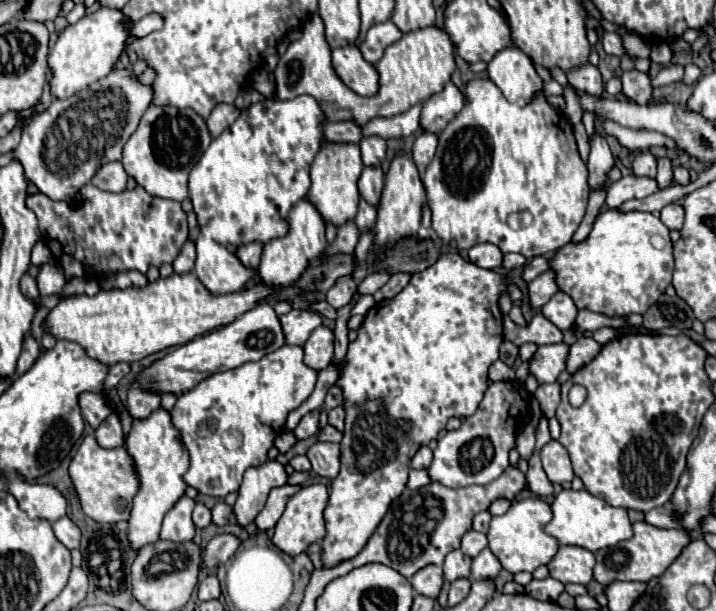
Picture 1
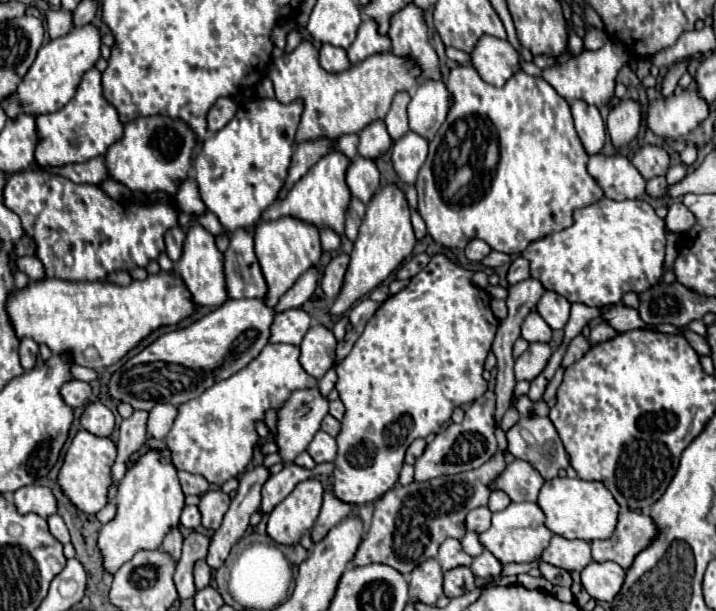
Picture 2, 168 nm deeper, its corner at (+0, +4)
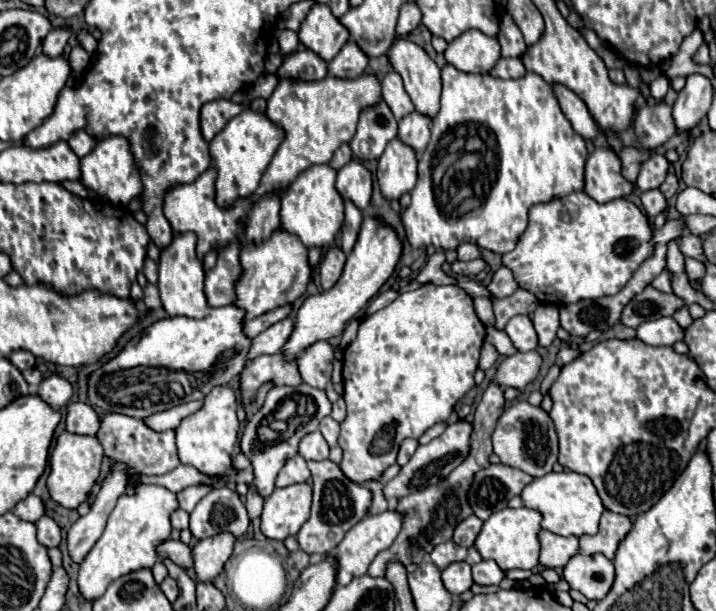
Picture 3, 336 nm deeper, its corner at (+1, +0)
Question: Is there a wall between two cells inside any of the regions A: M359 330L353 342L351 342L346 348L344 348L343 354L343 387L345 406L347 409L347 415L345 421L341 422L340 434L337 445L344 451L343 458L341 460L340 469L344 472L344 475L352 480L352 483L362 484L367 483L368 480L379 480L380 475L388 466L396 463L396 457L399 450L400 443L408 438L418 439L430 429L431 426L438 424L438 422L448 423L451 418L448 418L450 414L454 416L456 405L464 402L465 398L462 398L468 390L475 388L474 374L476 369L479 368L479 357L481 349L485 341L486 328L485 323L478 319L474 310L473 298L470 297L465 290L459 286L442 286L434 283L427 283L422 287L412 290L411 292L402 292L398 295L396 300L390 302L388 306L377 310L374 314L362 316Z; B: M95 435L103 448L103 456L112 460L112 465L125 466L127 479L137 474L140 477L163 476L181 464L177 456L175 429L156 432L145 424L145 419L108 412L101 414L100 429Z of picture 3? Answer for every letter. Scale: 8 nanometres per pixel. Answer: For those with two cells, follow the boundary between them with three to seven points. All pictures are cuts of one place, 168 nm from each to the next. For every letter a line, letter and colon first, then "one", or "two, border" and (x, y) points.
A: one
B: one

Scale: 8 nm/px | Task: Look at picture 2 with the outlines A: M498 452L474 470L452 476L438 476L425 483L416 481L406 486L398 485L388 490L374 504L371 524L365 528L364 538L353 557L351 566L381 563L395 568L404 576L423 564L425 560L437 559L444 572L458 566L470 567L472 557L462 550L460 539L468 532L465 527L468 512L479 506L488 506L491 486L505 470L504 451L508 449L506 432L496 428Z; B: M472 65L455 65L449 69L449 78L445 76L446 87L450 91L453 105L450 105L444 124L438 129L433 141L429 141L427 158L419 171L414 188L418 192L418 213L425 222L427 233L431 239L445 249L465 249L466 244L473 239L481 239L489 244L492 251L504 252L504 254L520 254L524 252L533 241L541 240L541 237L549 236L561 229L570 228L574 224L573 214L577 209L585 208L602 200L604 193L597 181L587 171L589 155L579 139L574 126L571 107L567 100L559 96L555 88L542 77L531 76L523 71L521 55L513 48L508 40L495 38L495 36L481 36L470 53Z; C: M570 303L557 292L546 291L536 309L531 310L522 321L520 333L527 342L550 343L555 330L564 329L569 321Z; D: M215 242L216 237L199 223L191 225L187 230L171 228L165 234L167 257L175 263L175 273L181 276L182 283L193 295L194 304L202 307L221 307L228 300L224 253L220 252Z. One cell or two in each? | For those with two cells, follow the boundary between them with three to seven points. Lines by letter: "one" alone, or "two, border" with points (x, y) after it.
A: two, border (459, 539), (455, 537), (446, 538), (438, 546), (436, 558)
B: two, border (472, 64), (472, 67), (483, 79), (495, 86), (503, 85), (515, 73), (521, 72)
C: two, border (536, 309), (542, 319), (554, 330)
D: two, border (186, 230), (182, 251), (175, 264)

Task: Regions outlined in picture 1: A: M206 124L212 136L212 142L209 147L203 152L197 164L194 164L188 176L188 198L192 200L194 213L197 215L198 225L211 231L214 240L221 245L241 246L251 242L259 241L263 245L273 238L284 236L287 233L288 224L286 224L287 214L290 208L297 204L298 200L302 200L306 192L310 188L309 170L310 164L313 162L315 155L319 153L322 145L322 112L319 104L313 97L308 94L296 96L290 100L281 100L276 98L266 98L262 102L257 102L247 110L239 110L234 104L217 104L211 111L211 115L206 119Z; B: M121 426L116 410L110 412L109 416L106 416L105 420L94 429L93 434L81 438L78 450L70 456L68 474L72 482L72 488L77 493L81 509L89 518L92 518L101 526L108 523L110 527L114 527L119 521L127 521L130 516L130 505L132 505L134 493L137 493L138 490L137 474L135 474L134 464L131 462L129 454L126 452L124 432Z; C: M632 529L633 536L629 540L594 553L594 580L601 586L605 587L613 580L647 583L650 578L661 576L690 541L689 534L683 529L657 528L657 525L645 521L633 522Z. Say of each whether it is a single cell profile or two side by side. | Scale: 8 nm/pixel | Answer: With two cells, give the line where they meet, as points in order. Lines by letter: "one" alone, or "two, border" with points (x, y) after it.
A: two, border (241, 110), (231, 125), (212, 138)
B: two, border (93, 434), (96, 441), (103, 447), (124, 446)
C: one

